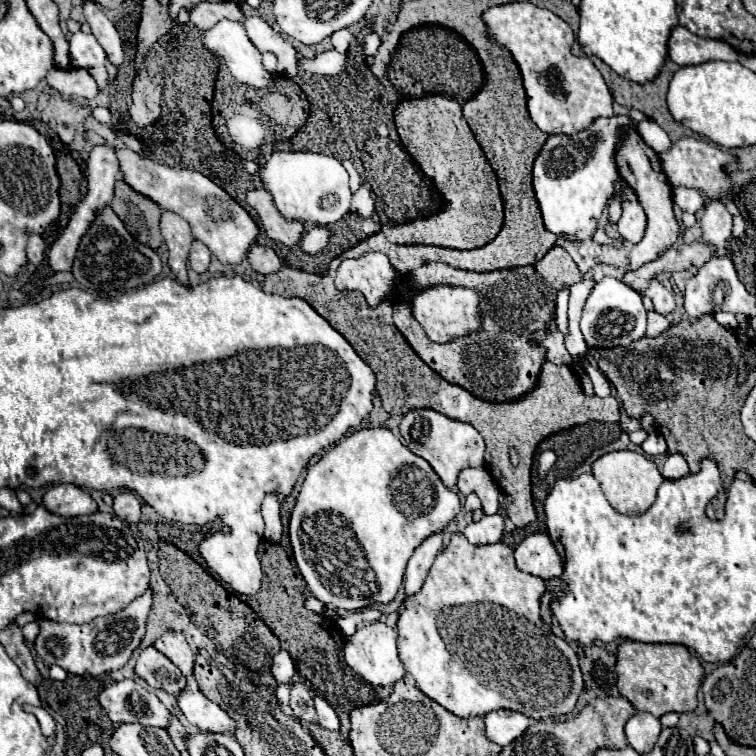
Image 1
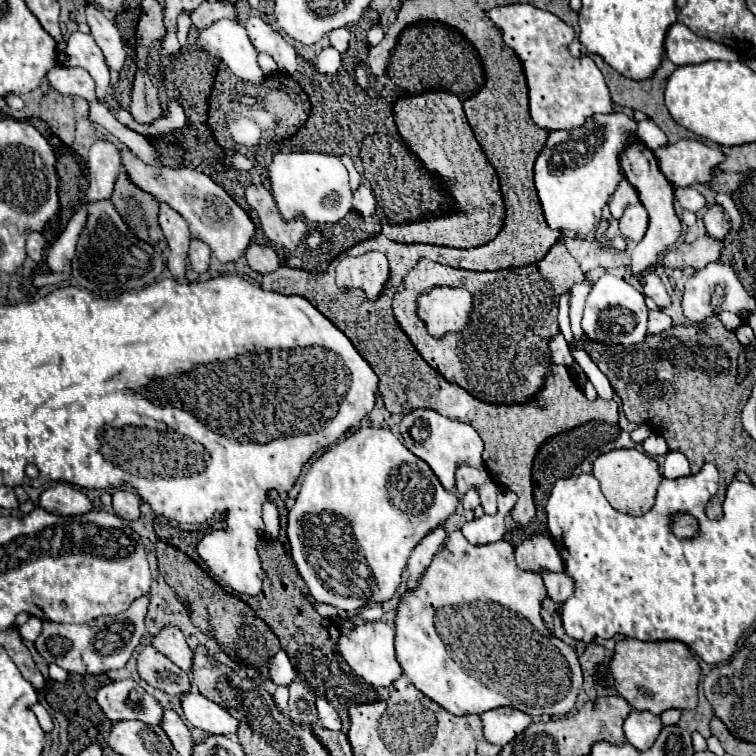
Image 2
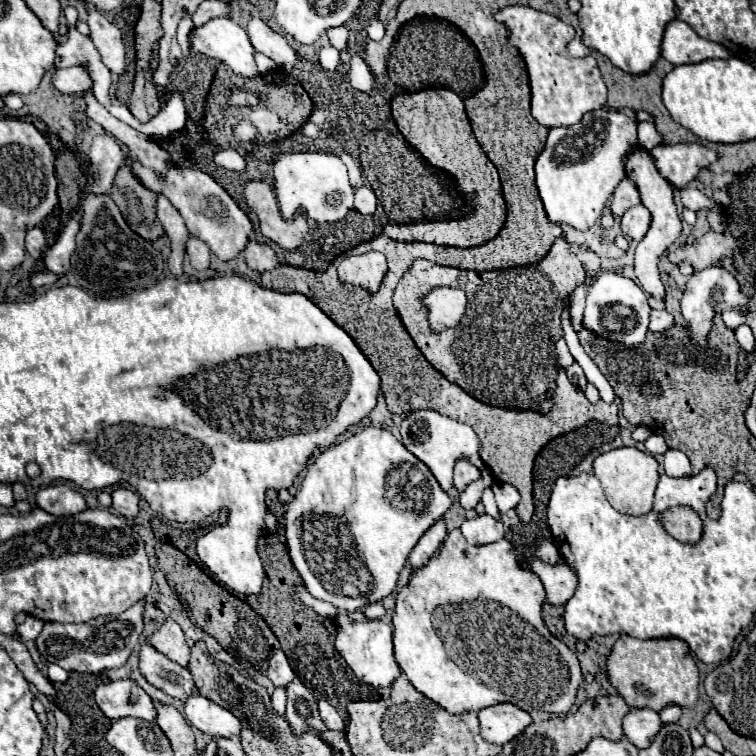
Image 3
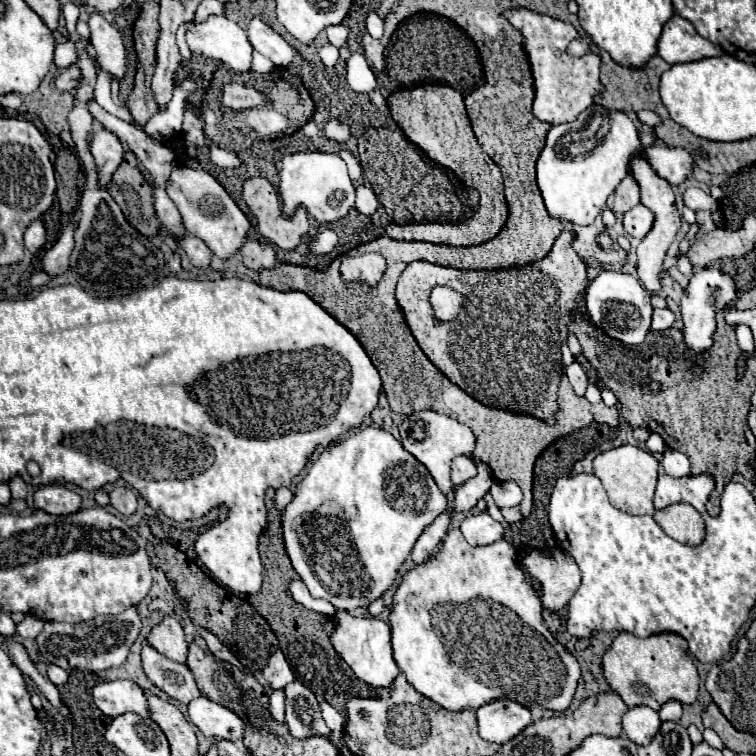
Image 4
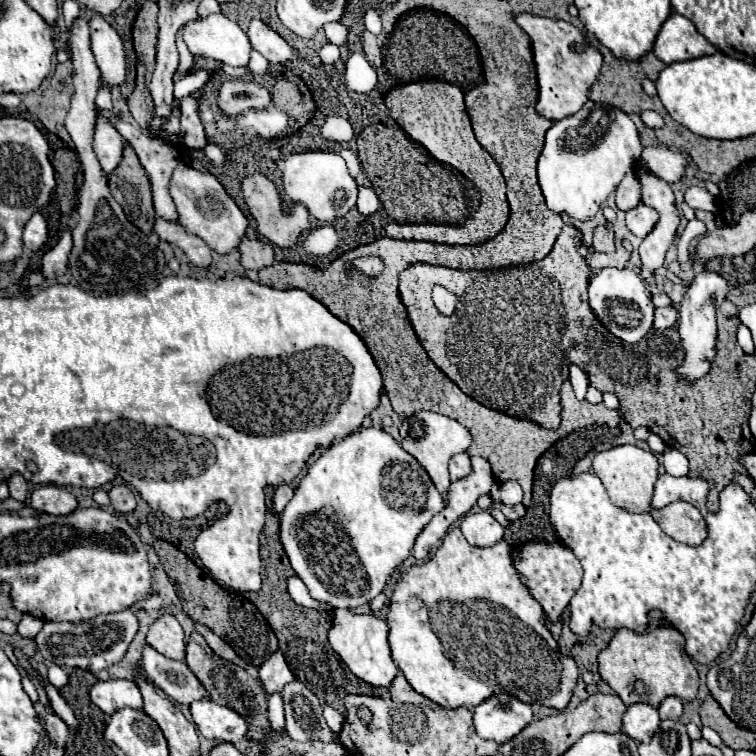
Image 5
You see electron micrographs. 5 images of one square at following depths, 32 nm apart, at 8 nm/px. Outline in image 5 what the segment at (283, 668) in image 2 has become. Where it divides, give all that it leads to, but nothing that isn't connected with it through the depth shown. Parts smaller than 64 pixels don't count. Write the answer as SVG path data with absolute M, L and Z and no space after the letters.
M274 652L262 666L260 666L260 680L264 682L264 690L268 694L282 692L282 688L294 680L294 674L290 672L282 652Z

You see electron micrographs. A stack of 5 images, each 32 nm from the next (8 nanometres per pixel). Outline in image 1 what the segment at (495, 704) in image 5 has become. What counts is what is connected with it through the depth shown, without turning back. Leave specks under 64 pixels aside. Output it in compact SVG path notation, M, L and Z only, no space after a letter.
M494 710L484 716L484 724L488 740L498 746L508 746L512 740L526 732L526 728L530 726L530 718L512 710Z

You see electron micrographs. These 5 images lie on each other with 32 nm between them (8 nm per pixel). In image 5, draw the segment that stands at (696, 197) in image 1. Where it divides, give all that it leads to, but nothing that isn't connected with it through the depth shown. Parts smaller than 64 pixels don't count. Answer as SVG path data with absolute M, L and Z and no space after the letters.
M690 186L684 194L684 200L692 210L708 210L708 212L718 210L714 196L706 188L700 188L700 186Z

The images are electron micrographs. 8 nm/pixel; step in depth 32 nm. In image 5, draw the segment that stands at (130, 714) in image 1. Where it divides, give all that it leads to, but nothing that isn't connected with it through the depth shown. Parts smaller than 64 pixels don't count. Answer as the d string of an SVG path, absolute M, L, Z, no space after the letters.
M130 680L96 682L90 690L90 698L108 716L112 716L112 712L118 712L120 708L144 712L144 700L140 696L140 690L136 682Z

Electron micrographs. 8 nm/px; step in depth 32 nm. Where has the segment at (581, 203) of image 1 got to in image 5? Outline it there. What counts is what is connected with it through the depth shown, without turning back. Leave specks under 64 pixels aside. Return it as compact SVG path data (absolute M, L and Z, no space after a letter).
M588 102L580 112L564 118L546 132L546 144L538 158L538 184L546 206L572 220L592 220L606 198L640 158L642 144L634 122L618 108Z

